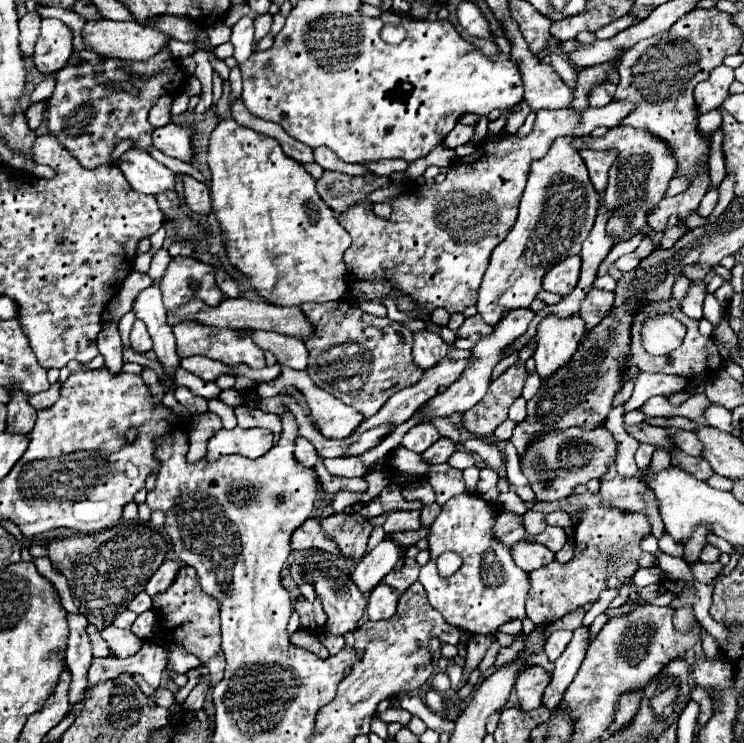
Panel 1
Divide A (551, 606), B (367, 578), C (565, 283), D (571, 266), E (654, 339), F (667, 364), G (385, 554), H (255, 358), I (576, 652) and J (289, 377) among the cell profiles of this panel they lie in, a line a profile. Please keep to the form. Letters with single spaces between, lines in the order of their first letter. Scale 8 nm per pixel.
A
B G
C D
E
F
H
I
J

